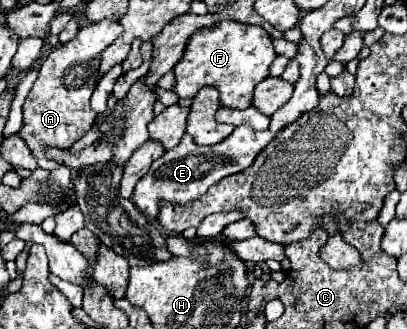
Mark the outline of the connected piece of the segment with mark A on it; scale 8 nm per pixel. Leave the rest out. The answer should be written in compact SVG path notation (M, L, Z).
M103 19L81 27L77 37L63 47L53 49L53 53L43 61L39 77L23 105L23 127L19 135L25 139L35 157L43 157L43 147L71 147L79 141L99 117L91 109L91 95L97 87L101 53L123 33L123 27L113 19Z

